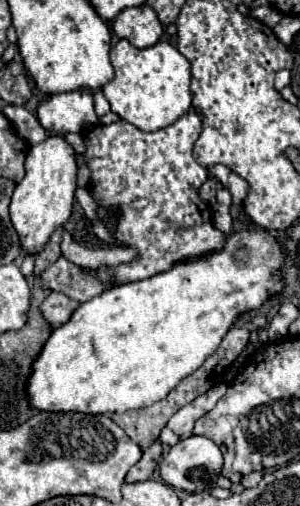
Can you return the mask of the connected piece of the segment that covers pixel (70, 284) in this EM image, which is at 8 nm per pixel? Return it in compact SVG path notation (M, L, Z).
M59 258L57 262L53 262L43 272L41 278L43 278L41 286L45 286L45 290L63 292L65 296L77 302L87 302L93 296L99 296L105 288L113 286L113 284L103 284L93 274L85 274L79 266L75 266L65 258Z

